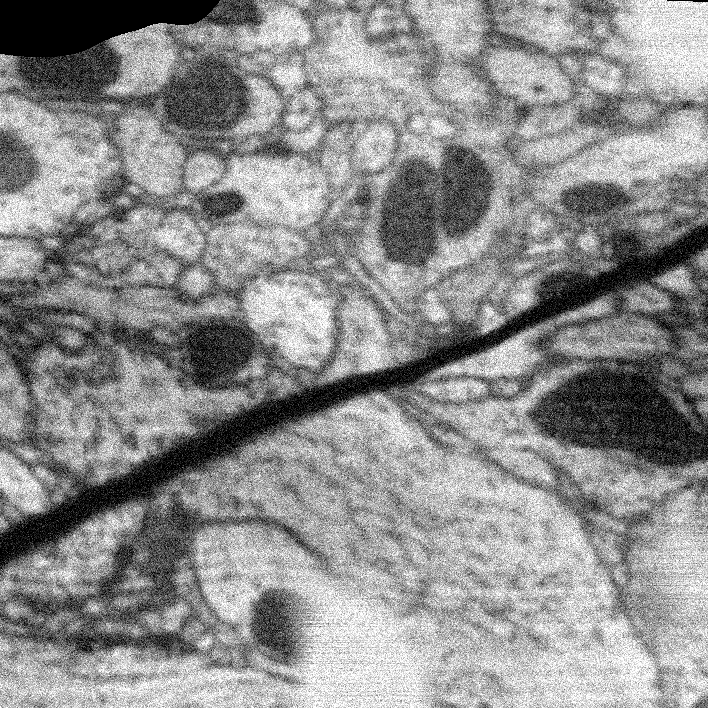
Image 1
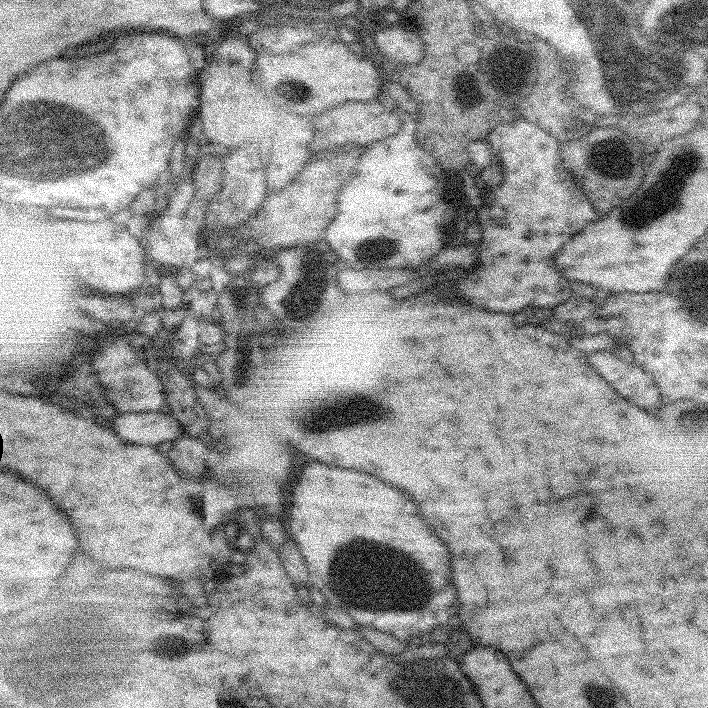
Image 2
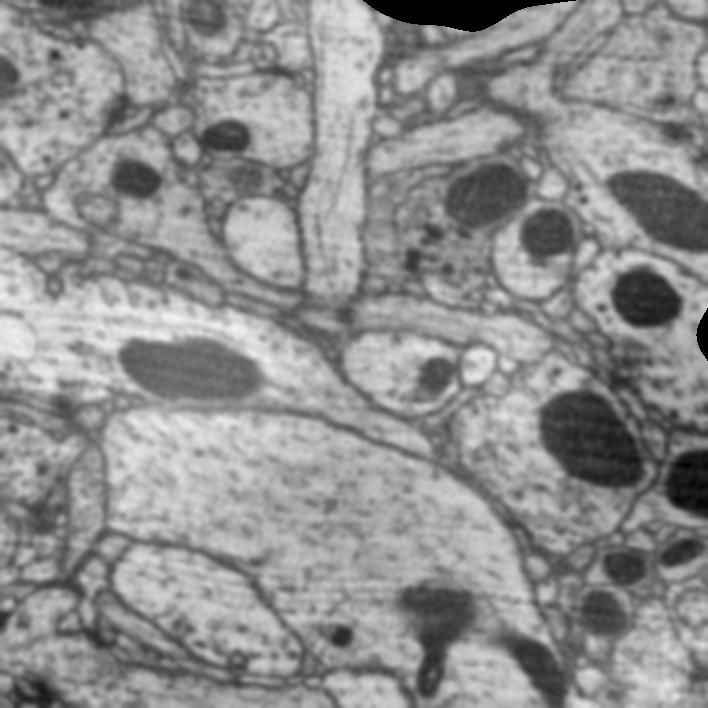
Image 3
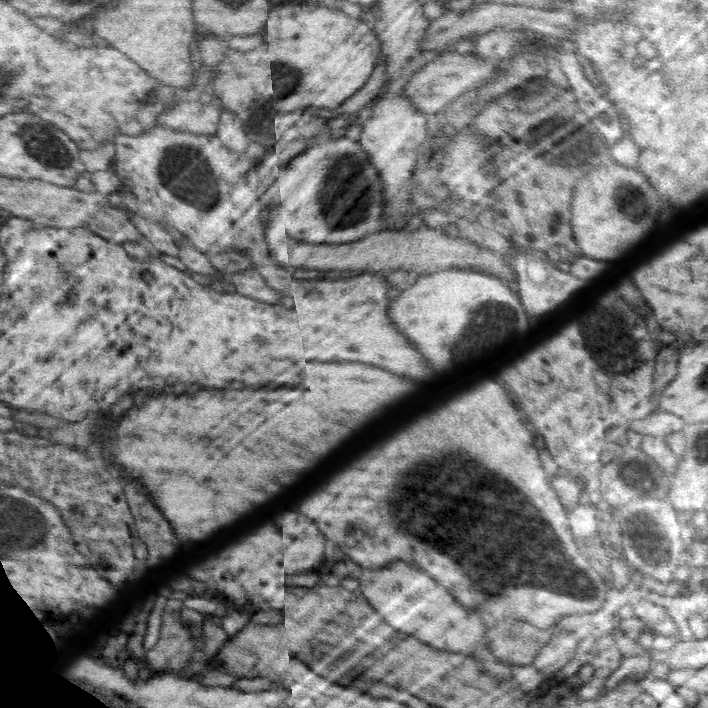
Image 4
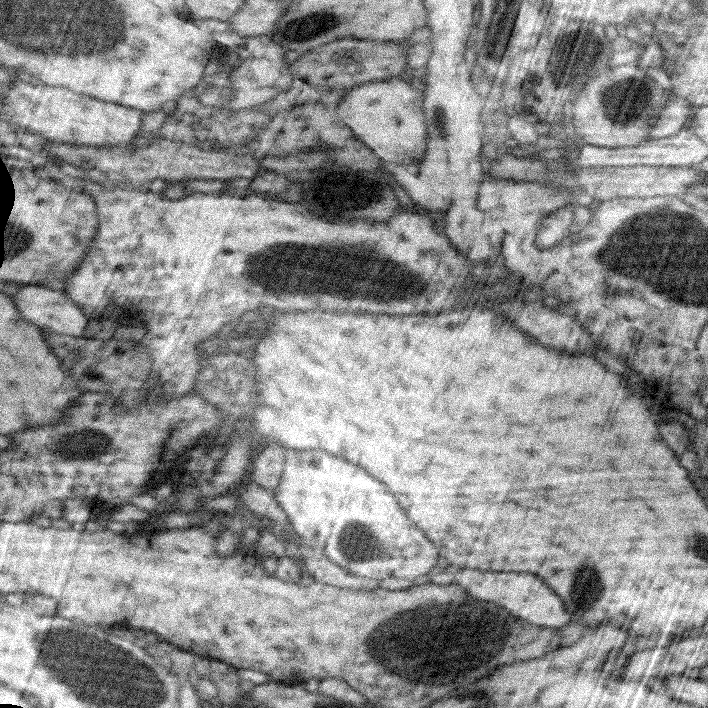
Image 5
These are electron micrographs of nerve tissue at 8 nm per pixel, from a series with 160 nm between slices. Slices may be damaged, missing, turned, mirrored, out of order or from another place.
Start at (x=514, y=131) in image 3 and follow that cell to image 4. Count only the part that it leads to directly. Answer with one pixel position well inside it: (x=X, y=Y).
(x=428, y=90)

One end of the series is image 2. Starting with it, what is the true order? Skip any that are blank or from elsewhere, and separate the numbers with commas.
2, 1, 5, 3, 4

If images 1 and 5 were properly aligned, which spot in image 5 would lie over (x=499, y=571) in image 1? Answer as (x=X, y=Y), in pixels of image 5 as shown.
(x=561, y=463)

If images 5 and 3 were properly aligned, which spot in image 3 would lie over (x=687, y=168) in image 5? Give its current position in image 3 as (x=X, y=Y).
(x=608, y=339)

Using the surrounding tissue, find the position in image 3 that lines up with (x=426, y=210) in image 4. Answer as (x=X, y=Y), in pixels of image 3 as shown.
(x=356, y=270)

